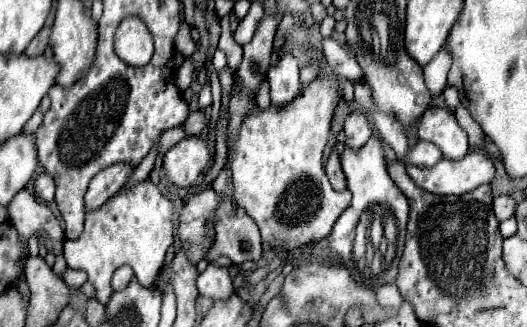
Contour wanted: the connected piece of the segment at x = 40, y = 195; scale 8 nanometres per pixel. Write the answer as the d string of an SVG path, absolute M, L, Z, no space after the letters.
M46 172L40 174L34 182L34 194L44 204L52 202L54 200L54 180L52 180L52 176L48 176Z

